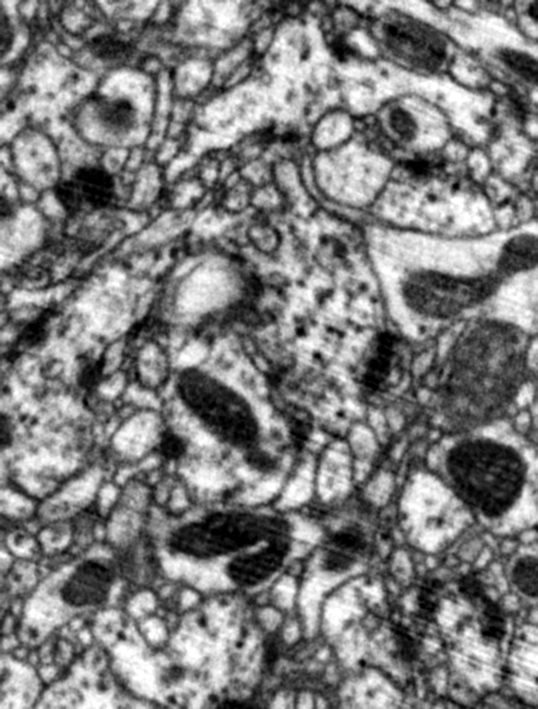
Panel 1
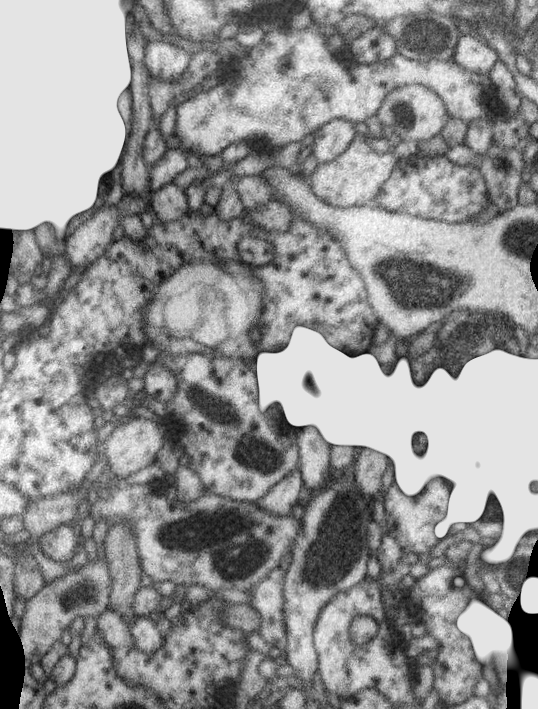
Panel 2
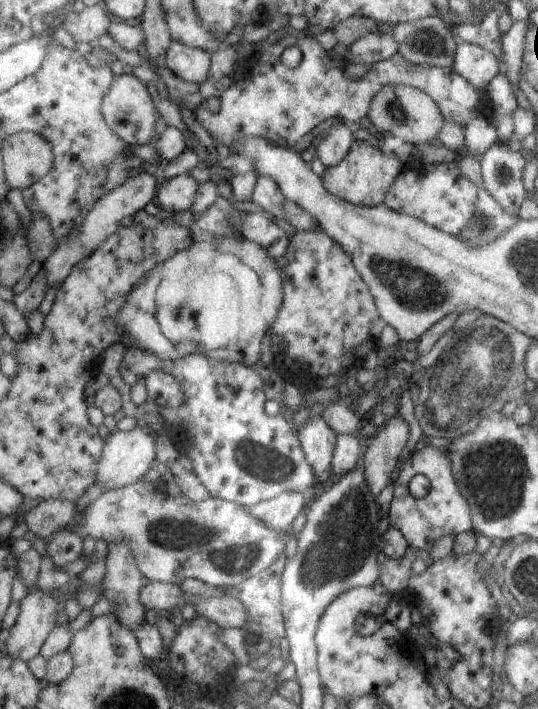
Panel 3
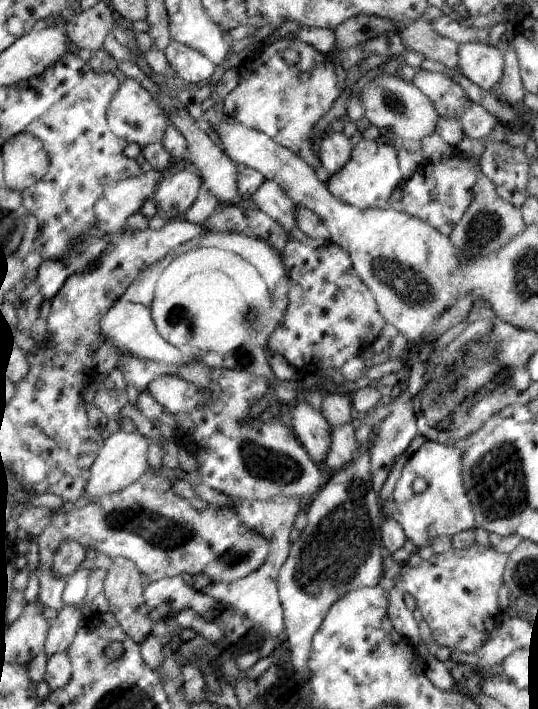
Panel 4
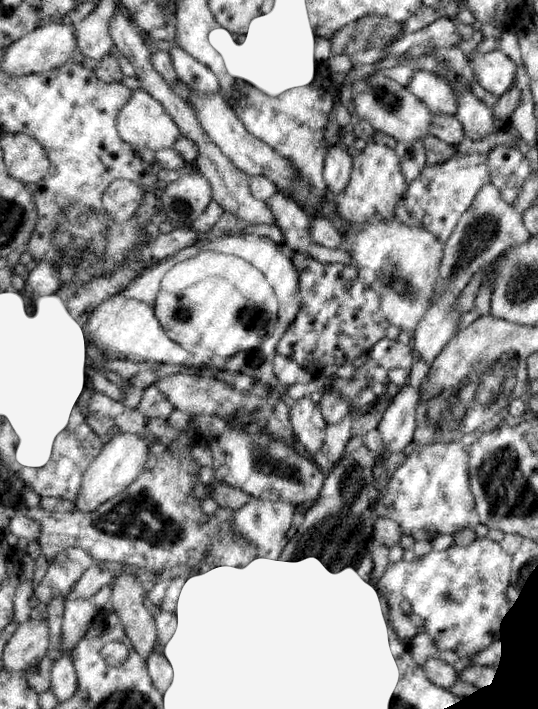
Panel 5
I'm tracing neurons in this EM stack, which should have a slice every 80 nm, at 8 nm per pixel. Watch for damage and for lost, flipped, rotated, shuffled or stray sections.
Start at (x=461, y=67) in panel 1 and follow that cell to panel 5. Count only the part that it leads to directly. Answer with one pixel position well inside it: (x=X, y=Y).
(x=495, y=72)

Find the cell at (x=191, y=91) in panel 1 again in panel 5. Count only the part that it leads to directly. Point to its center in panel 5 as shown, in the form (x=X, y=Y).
(x=192, y=73)

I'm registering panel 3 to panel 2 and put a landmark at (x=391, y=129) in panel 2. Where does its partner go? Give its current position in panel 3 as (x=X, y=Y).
(x=389, y=132)

